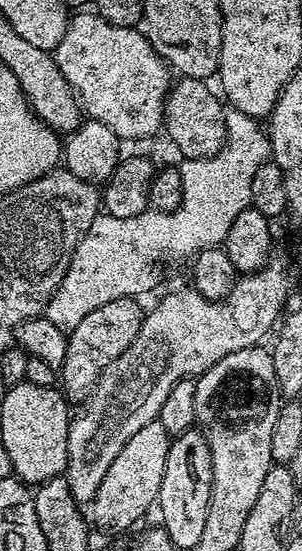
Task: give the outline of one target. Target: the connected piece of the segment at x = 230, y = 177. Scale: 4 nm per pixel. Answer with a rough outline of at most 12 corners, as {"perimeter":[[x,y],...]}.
{"perimeter":[[225,110],[227,141],[186,158],[171,212],[105,214],[79,240],[44,317],[74,330],[157,286],[161,262],[221,246],[272,157]]}

